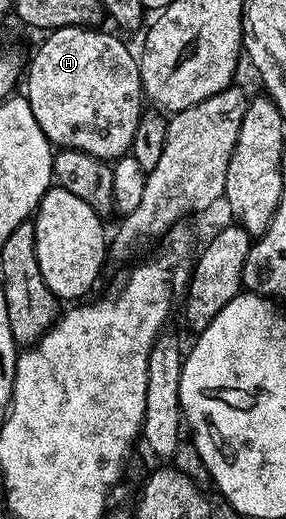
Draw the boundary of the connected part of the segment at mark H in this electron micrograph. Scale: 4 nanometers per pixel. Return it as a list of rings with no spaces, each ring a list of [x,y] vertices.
[[[75,26],[73,28],[55,28],[49,33],[50,36],[34,52],[34,57],[29,57],[28,67],[24,72],[24,95],[26,101],[32,106],[32,114],[36,122],[40,122],[40,130],[50,139],[51,145],[58,148],[71,148],[72,150],[84,150],[84,154],[92,154],[96,158],[113,162],[120,156],[127,155],[132,146],[132,134],[136,134],[136,126],[140,122],[144,111],[144,97],[142,95],[142,79],[138,69],[138,60],[126,49],[122,40],[117,40],[110,32],[97,32],[99,29],[94,26]]]

